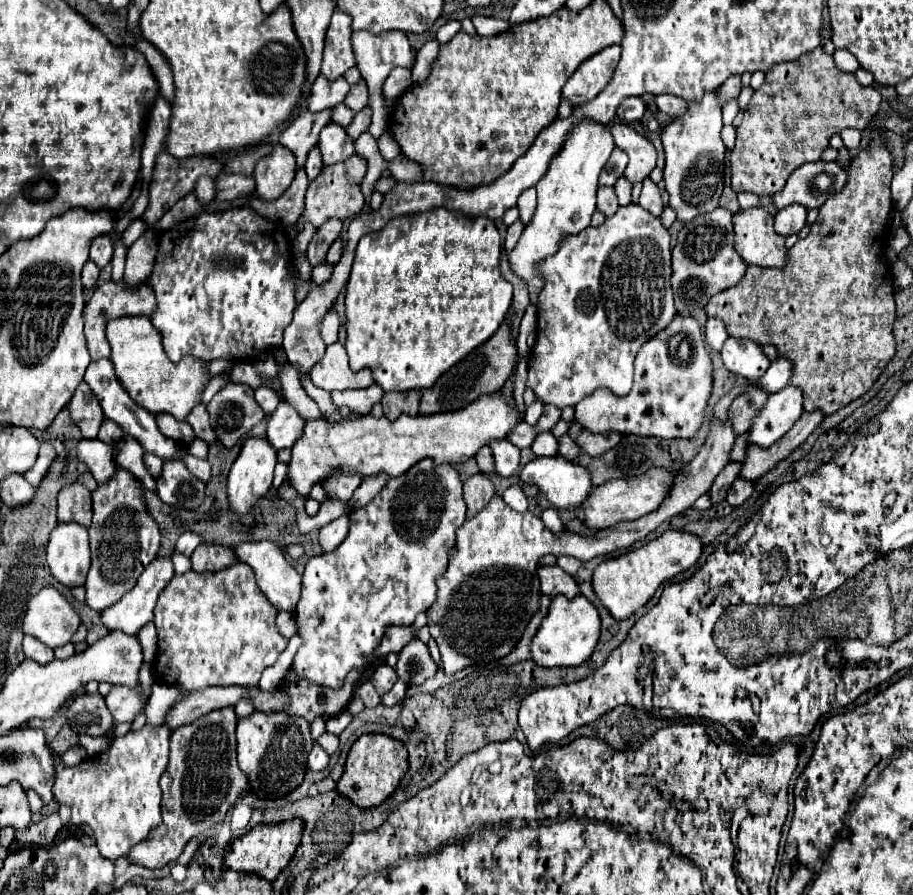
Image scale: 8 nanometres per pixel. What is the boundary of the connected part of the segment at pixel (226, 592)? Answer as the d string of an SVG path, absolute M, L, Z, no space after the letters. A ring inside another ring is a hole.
M237 563L217 573L187 571L175 575L161 591L155 607L155 625L159 635L159 651L155 657L155 677L167 685L181 685L187 691L211 685L249 685L255 687L265 667L273 665L287 641L275 627L277 609L265 599L257 587L254 572L245 563Z

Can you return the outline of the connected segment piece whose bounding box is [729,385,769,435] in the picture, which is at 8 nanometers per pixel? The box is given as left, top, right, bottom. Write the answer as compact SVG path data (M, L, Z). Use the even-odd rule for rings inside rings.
M751 385L739 397L735 397L735 401L729 407L729 417L733 421L733 429L737 435L749 431L749 423L753 423L753 415L757 415L757 411L761 411L761 407L765 407L767 397L769 397L769 393L755 385Z

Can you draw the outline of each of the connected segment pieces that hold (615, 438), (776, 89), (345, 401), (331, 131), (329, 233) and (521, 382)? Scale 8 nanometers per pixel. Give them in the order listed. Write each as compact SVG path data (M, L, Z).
M583 431L583 433L579 435L579 439L577 439L579 447L581 447L587 455L591 455L591 457L603 455L605 451L609 451L611 447L615 447L619 441L621 441L621 435L615 433L615 431L613 431L613 433L601 433L601 435L591 433L591 431Z
M821 47L801 55L793 63L779 63L767 71L765 83L755 91L753 99L747 105L743 123L737 127L737 141L731 149L731 187L735 193L749 191L757 197L773 197L781 191L789 175L813 161L821 161L823 151L829 147L829 139L835 133L841 133L847 127L865 129L875 113L879 111L881 95L873 87L861 87L853 73L843 73L835 67L831 55L823 53Z
M371 385L365 389L357 389L357 391L333 391L331 397L337 407L345 405L355 415L367 415L371 407L381 401L383 389L379 385Z
M329 123L321 135L319 135L319 147L323 155L325 165L335 165L341 161L341 157L351 157L355 153L355 143L347 135L343 125Z
M329 219L327 223L323 223L315 231L315 235L313 235L313 239L311 239L309 247L307 247L307 259L309 259L311 267L317 267L317 265L323 265L325 263L325 255L327 255L331 243L339 237L341 227L343 227L341 221Z
M522 359L516 367L515 379L513 384L513 395L517 407L521 413L521 419L524 419L527 406L523 403L523 394L526 387L526 380L528 376L528 360Z

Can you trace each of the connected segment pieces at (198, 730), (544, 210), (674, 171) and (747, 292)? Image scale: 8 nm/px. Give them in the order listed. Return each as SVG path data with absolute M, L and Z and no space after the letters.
M225 707L171 731L171 755L159 781L163 791L163 821L149 833L145 841L131 847L127 853L129 865L161 869L183 853L191 837L213 831L223 823L233 803L237 803L237 799L249 789L249 779L237 765L235 727L237 715L233 707Z
M581 119L573 131L569 131L563 147L549 163L547 173L537 183L537 211L531 223L525 227L519 243L509 253L509 263L513 271L527 281L531 303L535 305L537 293L543 285L543 279L535 271L535 263L553 255L559 247L563 235L579 233L591 223L591 215L595 213L595 191L597 177L603 169L603 163L609 159L615 143L607 129L607 125L593 123L593 119Z
M707 91L701 103L689 103L687 113L673 119L661 131L661 141L665 147L663 181L669 193L669 207L677 213L679 223L689 223L697 215L705 215L719 207L725 169L725 145L719 135L721 127L719 91Z
M875 137L869 153L853 157L847 169L847 185L841 193L829 197L823 203L811 233L789 249L785 267L749 267L739 285L717 293L705 305L707 317L721 319L731 337L751 339L759 345L771 343L777 347L779 357L793 361L795 367L791 383L803 389L805 411L821 409L825 415L829 415L859 399L865 391L871 389L871 385L895 355L895 287L889 269L879 261L879 253L887 247L887 215L893 209L889 189L893 179L891 165L891 155Z

